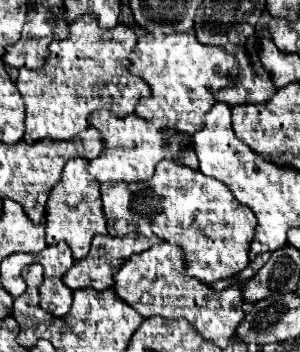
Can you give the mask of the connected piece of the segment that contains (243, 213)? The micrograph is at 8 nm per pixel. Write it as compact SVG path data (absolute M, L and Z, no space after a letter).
M162 160L156 166L152 184L144 190L130 192L124 184L102 184L102 212L110 236L120 234L156 234L168 244L184 250L184 274L200 280L214 282L232 278L248 266L248 250L256 226L256 216L248 206L232 198L228 186L178 166L172 160Z

